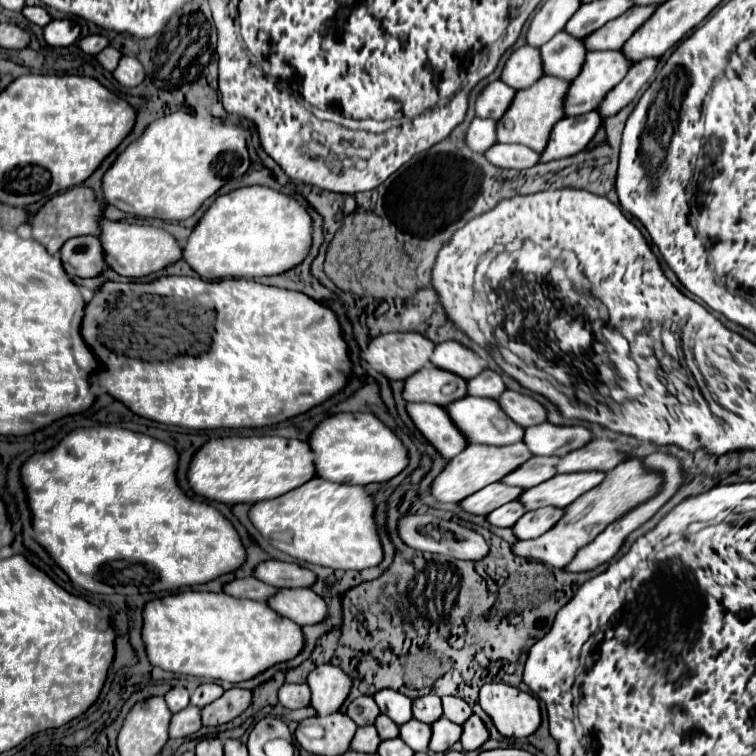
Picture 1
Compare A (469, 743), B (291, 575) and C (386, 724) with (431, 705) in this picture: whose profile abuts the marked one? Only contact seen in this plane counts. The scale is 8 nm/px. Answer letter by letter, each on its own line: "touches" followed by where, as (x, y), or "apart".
A: apart
B: apart
C: apart

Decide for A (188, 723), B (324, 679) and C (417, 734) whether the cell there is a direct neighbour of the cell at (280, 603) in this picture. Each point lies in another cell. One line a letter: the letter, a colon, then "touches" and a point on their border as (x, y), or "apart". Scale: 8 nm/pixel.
A: apart
B: apart
C: apart

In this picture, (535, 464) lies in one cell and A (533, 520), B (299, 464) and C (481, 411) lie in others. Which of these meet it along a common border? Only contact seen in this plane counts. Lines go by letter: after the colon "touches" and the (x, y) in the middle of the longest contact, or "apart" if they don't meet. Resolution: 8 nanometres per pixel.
A: apart
B: apart
C: apart

